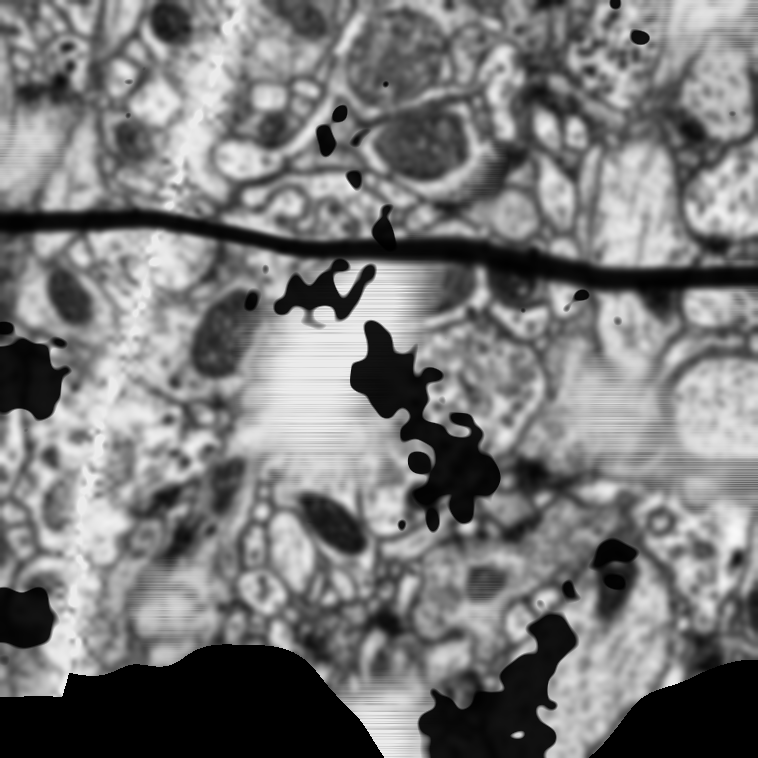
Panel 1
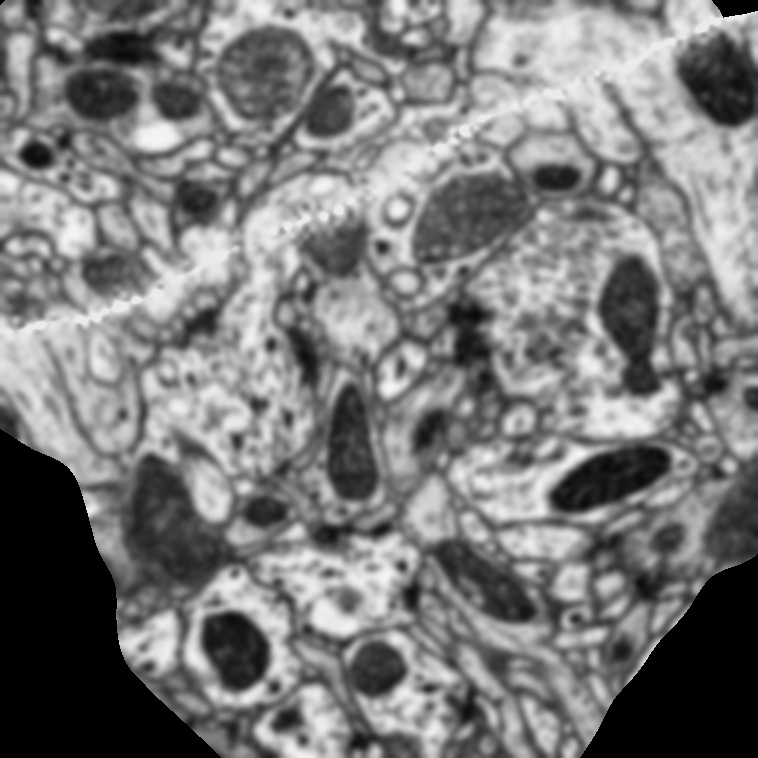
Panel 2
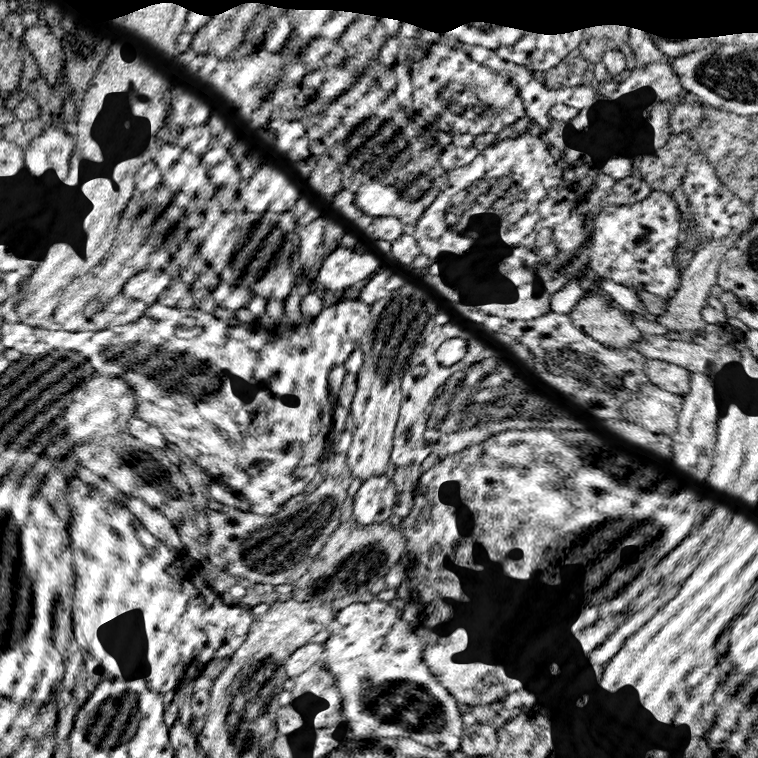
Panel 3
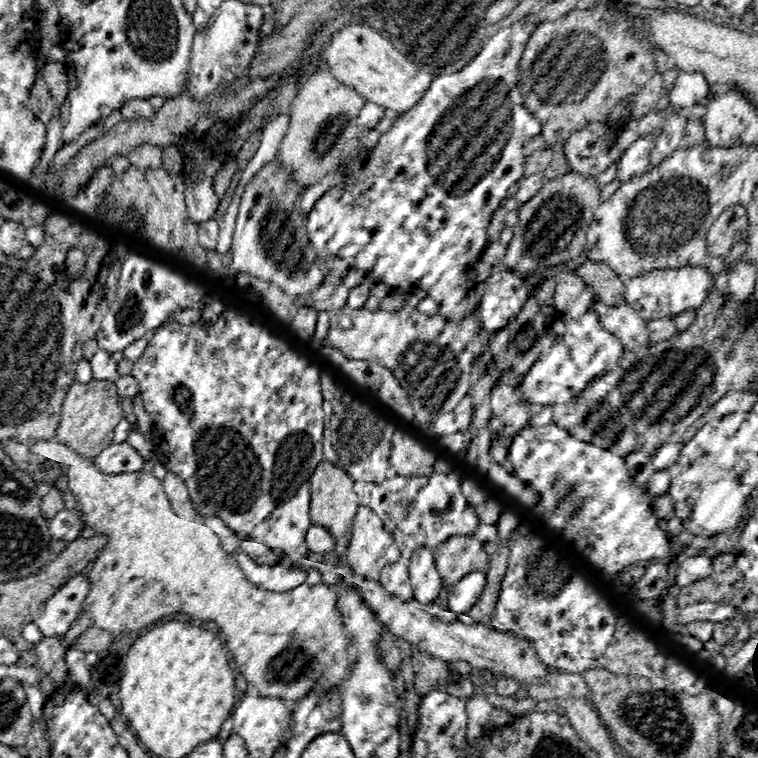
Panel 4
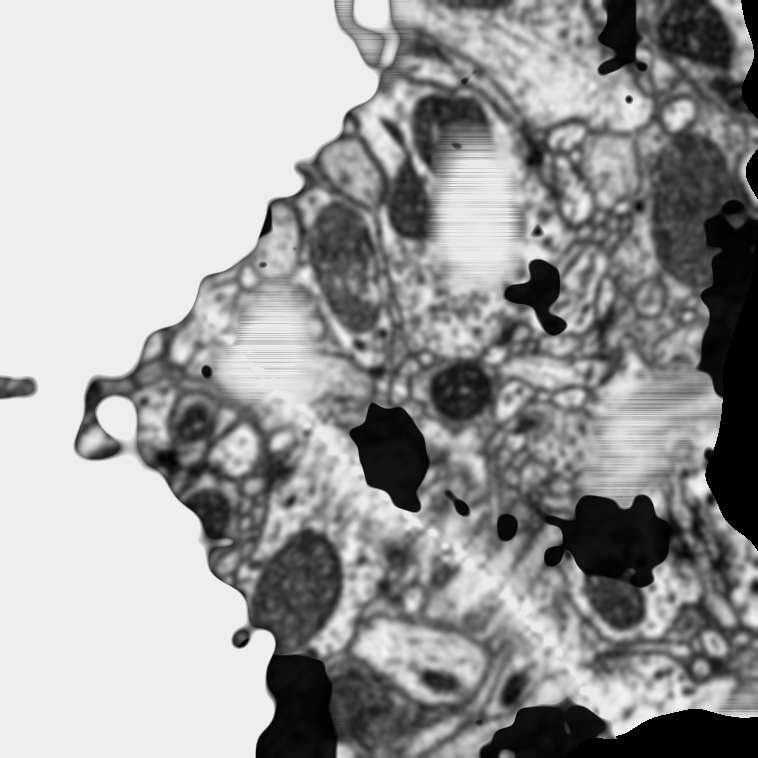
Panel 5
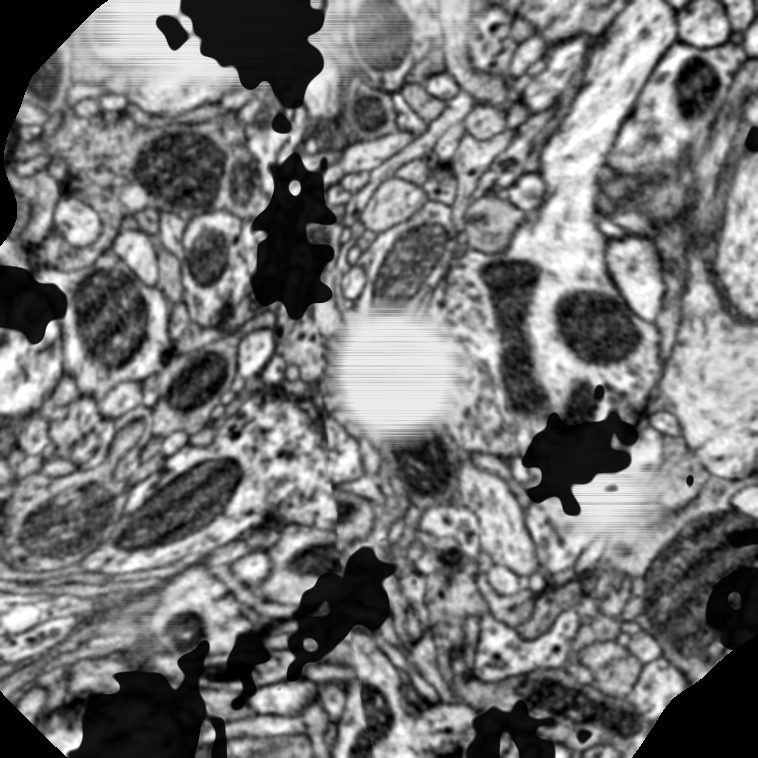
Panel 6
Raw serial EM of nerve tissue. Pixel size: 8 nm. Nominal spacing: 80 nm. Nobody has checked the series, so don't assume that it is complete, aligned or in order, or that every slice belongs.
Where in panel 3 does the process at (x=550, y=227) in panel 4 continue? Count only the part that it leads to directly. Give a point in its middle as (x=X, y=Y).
(x=262, y=249)

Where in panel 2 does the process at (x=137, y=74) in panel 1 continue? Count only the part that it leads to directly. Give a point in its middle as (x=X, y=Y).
(x=37, y=243)

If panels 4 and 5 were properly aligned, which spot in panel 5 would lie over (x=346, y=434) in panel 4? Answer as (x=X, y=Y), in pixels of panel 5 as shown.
(x=353, y=233)

